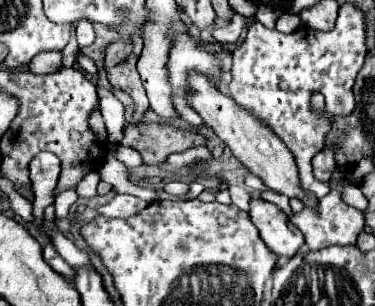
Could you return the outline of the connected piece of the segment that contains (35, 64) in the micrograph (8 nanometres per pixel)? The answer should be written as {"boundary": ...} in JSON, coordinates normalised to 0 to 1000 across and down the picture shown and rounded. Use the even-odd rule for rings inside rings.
{"boundary":[[[112,170],[80,196],[75,229],[91,242],[133,242],[133,235],[155,229],[155,216],[165,216],[165,176],[160,170]]]}

